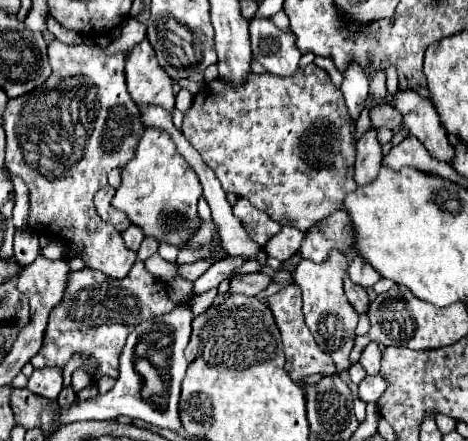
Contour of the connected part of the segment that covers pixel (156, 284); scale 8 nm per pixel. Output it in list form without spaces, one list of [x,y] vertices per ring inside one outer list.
[[[136,261],[130,273],[116,281],[94,269],[80,269],[68,275],[68,285],[62,297],[62,303],[50,311],[46,335],[40,351],[30,359],[36,369],[42,367],[64,367],[64,363],[72,357],[72,353],[82,353],[84,359],[88,355],[96,357],[96,365],[90,367],[84,363],[84,371],[98,371],[98,377],[110,375],[118,377],[118,357],[122,351],[122,343],[126,343],[126,335],[142,321],[162,315],[170,311],[174,303],[168,299],[166,285],[158,277],[150,275],[144,269],[142,261]]]

